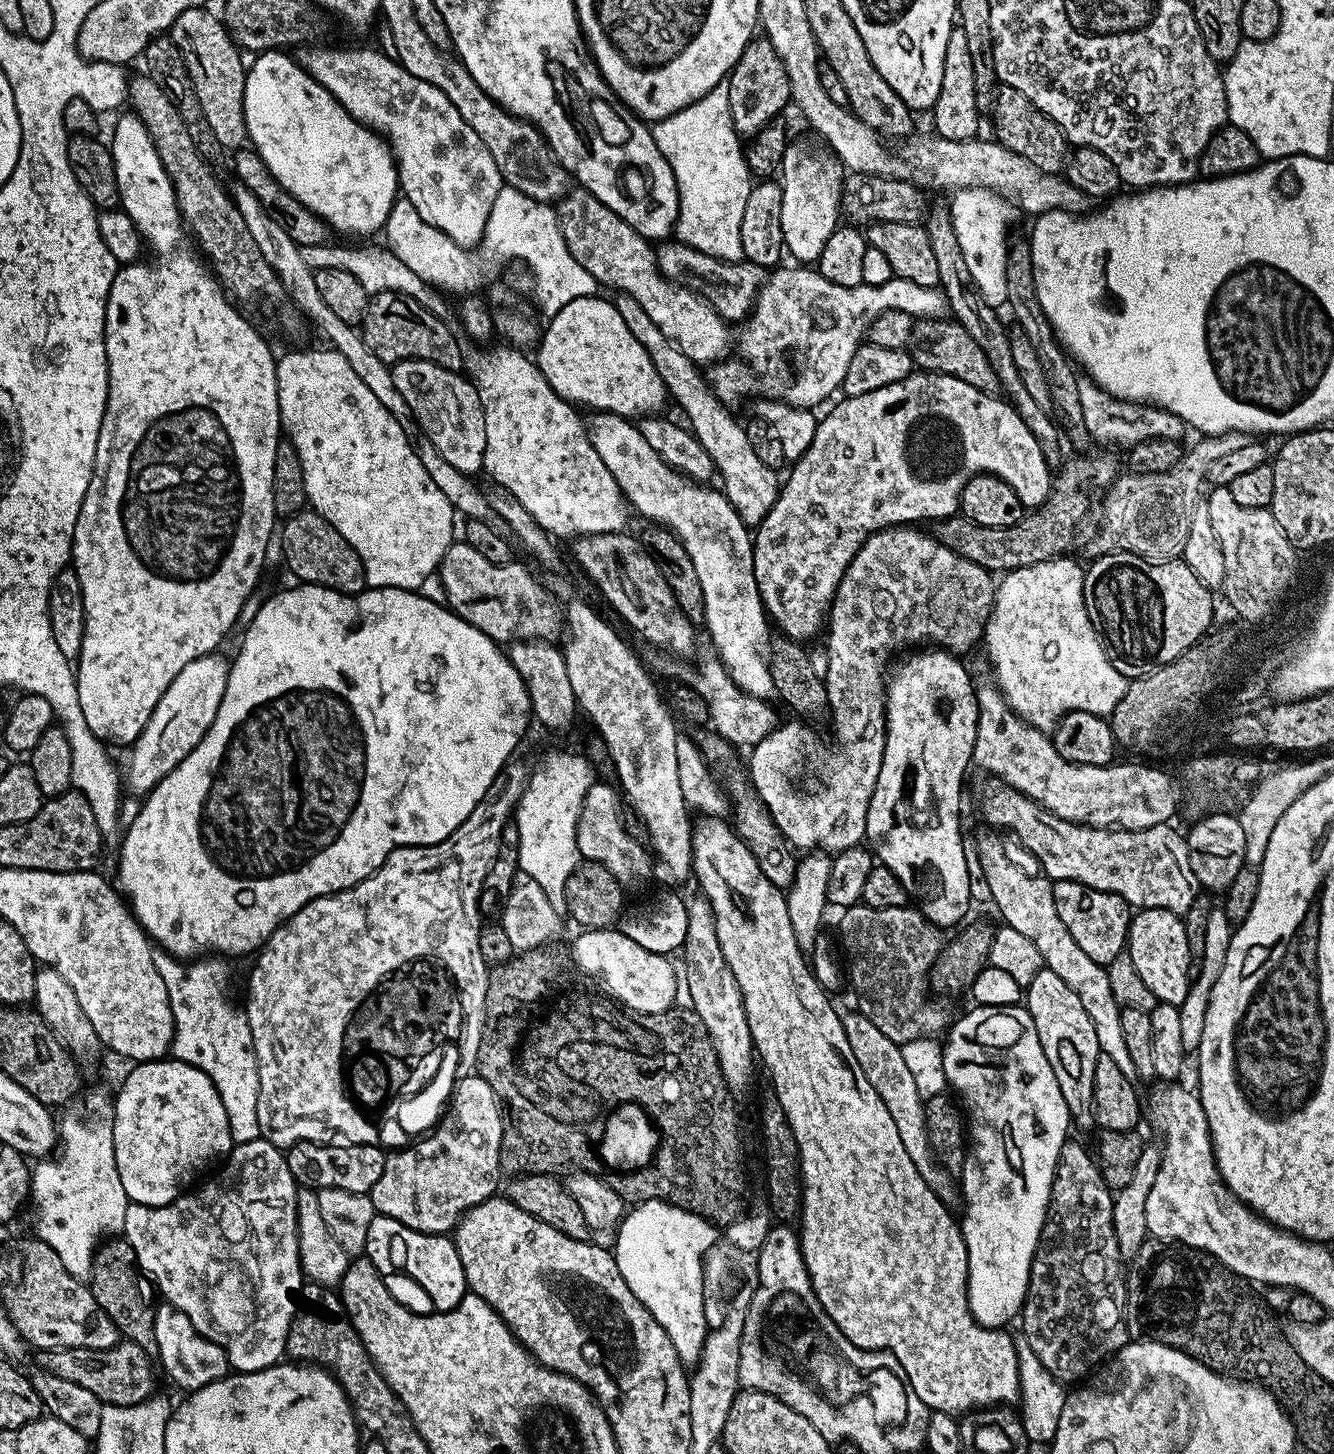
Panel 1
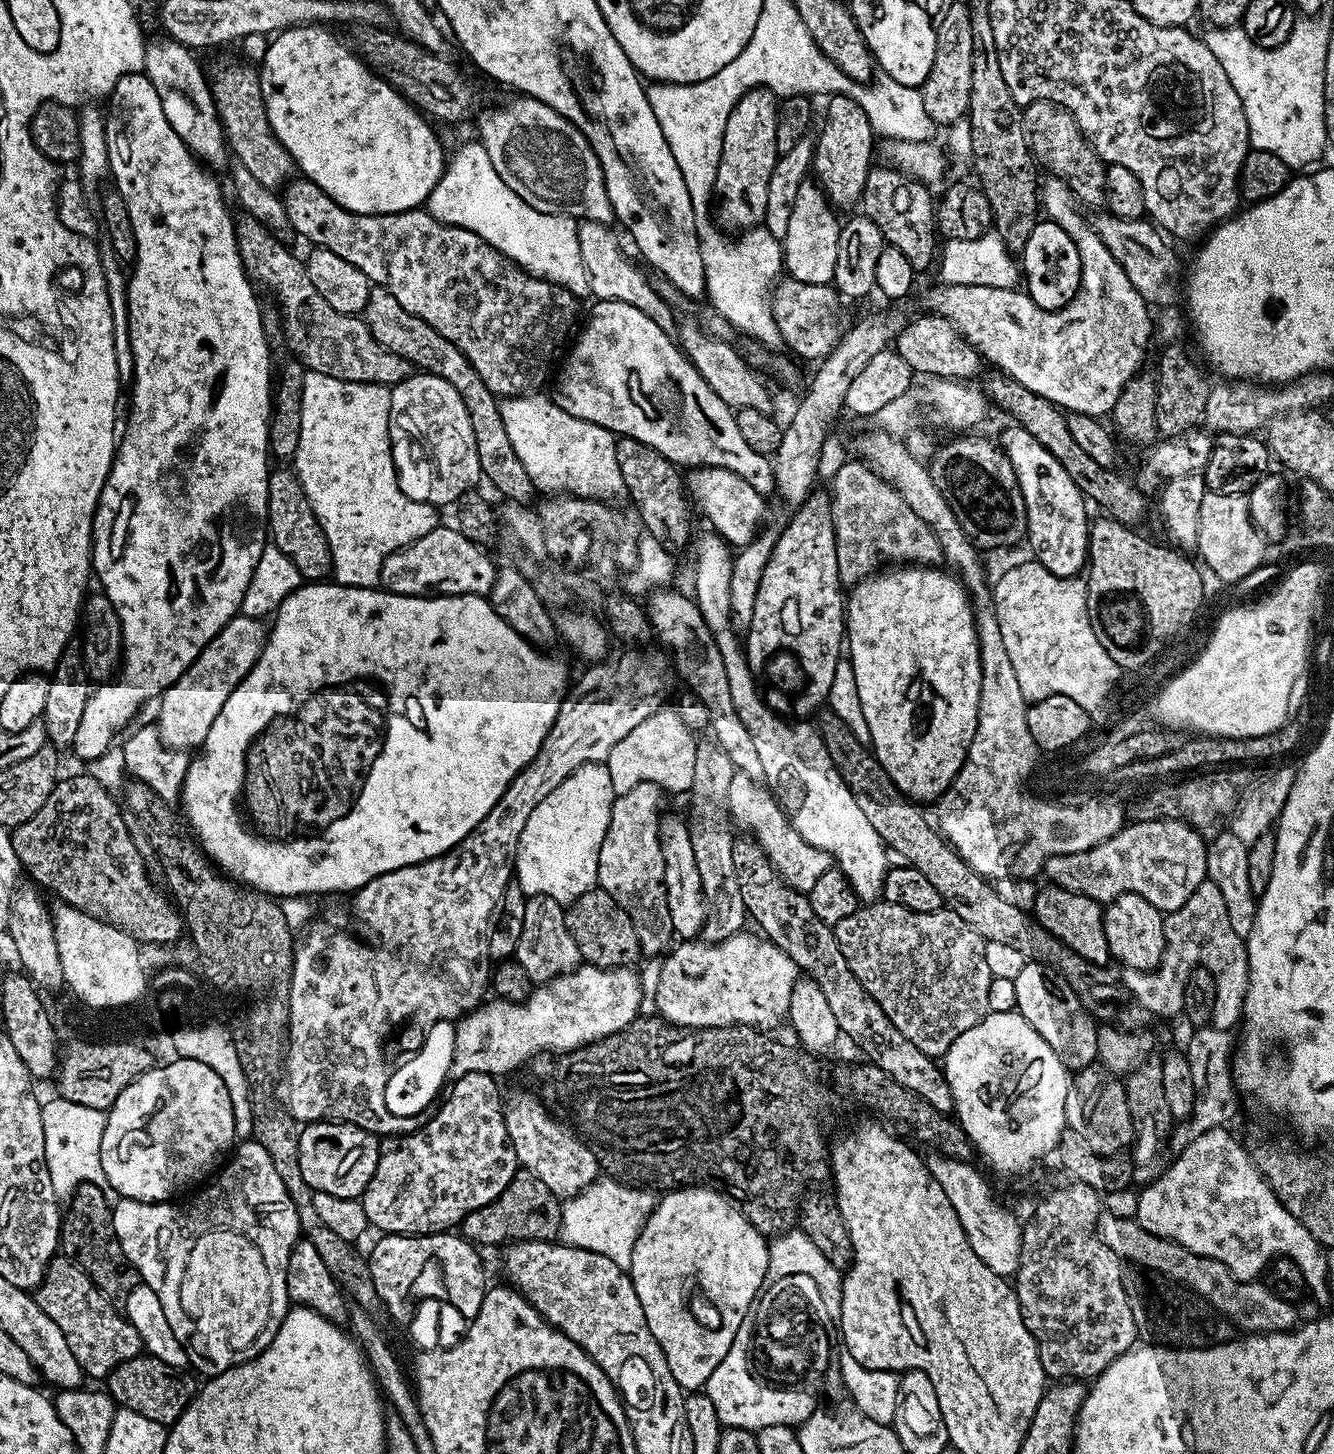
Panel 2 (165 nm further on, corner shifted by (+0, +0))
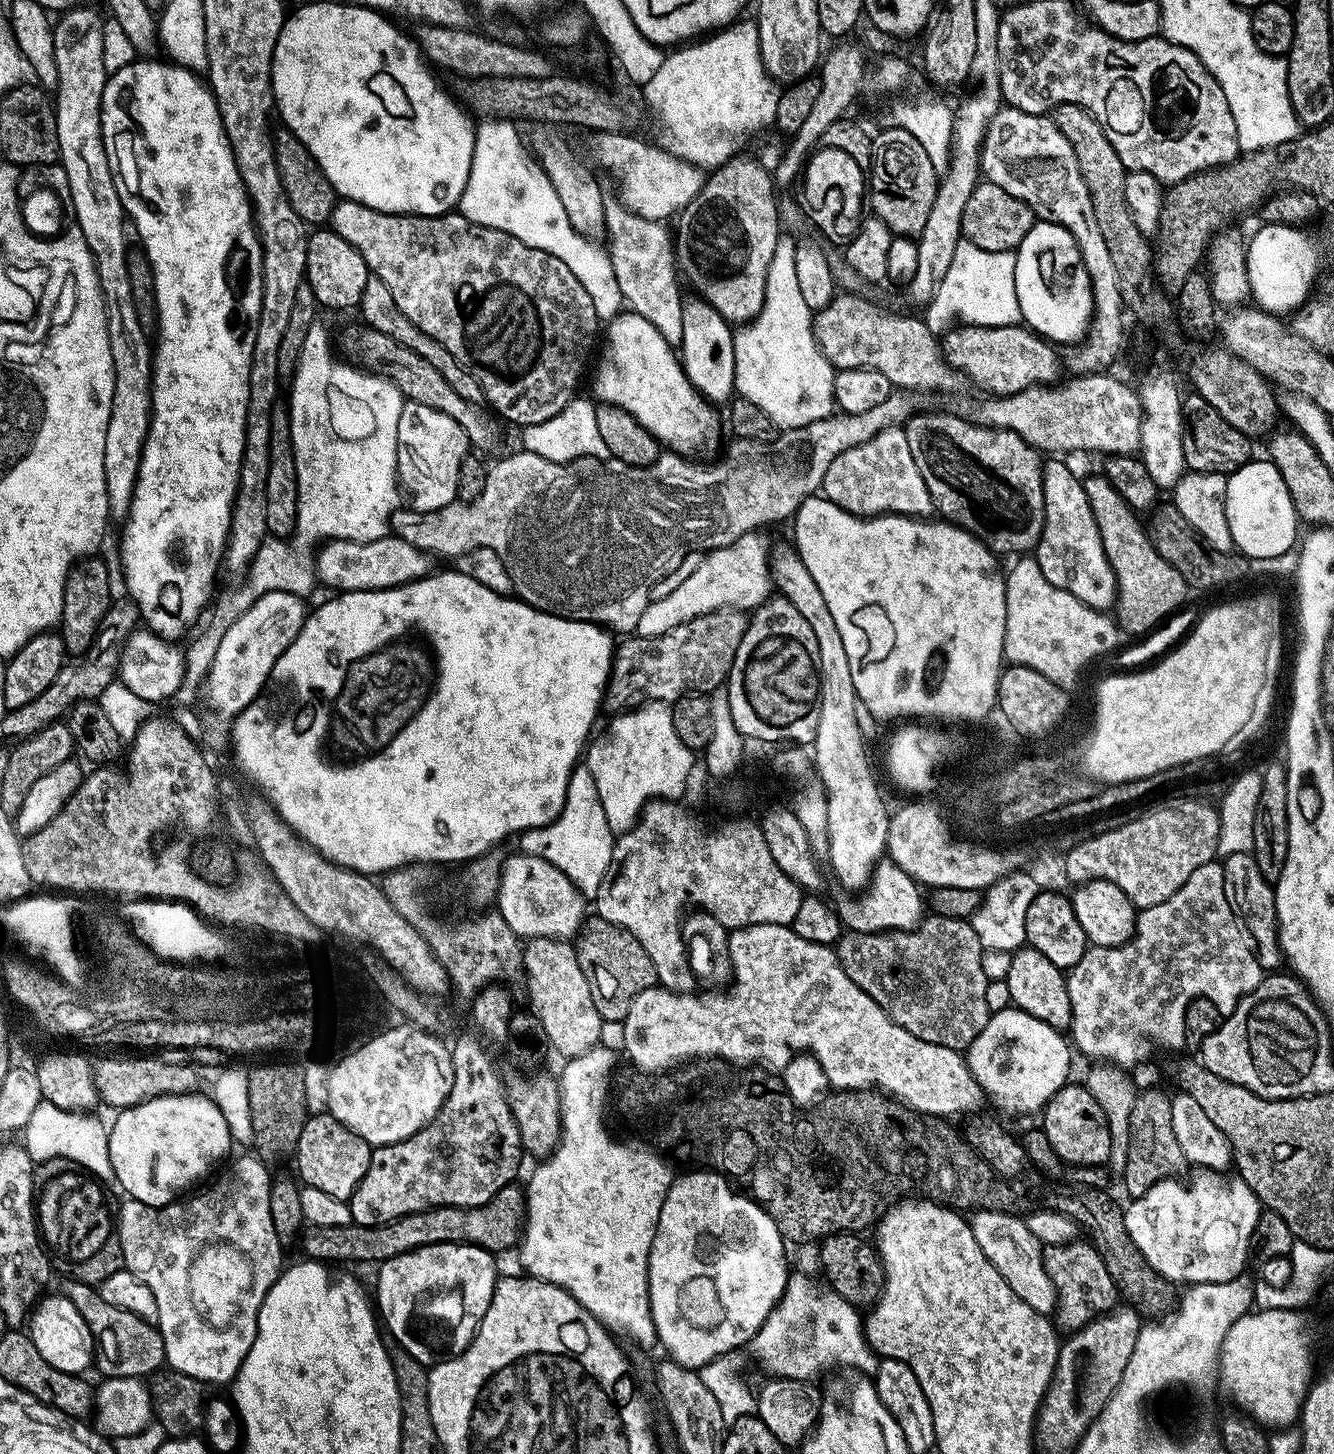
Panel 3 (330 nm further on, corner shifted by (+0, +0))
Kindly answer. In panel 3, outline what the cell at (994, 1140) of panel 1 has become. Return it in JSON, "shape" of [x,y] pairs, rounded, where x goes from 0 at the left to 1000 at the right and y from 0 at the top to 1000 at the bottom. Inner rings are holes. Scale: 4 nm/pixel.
{"shape":[[[756,692],[750,696],[743,697],[739,706],[730,714],[730,717],[724,721],[726,735],[730,739],[738,754],[742,755],[753,765],[777,765],[788,757],[794,748],[801,745],[801,734],[804,732],[804,721],[801,716],[796,713],[795,708],[789,707],[784,703],[769,697],[765,693]]]}

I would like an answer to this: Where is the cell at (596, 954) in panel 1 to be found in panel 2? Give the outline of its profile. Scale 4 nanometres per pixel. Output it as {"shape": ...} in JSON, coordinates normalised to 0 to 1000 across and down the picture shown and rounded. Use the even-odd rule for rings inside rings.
{"shape":[[[436,662],[434,664],[429,666],[428,669],[417,671],[414,674],[409,674],[404,678],[400,679],[396,687],[393,690],[384,690],[382,688],[374,686],[370,687],[370,691],[361,690],[357,694],[358,696],[354,696],[351,699],[351,702],[344,702],[342,704],[342,726],[341,731],[351,732],[348,732],[352,737],[365,737],[367,740],[373,741],[377,741],[377,737],[384,737],[389,732],[395,730],[398,726],[402,726],[404,724],[426,724],[431,724],[433,721],[439,720],[442,718],[446,718],[448,715],[461,713],[463,711],[467,710],[472,706],[471,704],[480,696],[479,688],[481,686],[481,681],[480,680],[479,671],[473,665],[470,666],[449,666],[445,663]]]}

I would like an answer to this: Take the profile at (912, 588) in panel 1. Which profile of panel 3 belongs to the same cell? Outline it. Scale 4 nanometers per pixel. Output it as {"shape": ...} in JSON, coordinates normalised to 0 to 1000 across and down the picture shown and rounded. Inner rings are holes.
{"shape":[[[675,293],[662,294],[655,301],[628,312],[628,315],[622,318],[622,323],[619,323],[616,338],[622,345],[642,355],[671,354],[696,356],[700,352],[699,340],[694,337],[694,331],[691,331],[688,318],[685,318],[682,304],[679,304]]]}

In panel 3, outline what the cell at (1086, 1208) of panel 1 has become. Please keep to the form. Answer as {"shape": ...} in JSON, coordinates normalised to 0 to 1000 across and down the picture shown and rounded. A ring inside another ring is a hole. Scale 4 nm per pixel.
{"shape":[[[810,855],[789,856],[782,859],[783,872],[792,885],[790,910],[795,915],[812,913],[822,906],[833,902],[838,897],[837,882],[834,880],[832,873],[829,873],[829,868],[826,868],[825,861],[818,855]]]}

